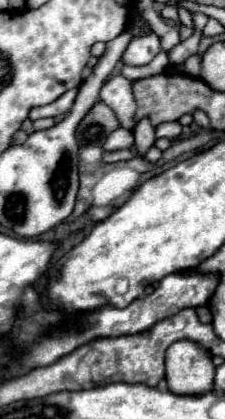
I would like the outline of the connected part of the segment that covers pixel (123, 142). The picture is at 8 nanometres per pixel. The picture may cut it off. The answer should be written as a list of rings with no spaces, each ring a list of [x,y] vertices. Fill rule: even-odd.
[[[117,129],[113,131],[107,141],[103,143],[103,151],[119,151],[119,149],[131,149],[133,147],[133,133],[127,129]]]

